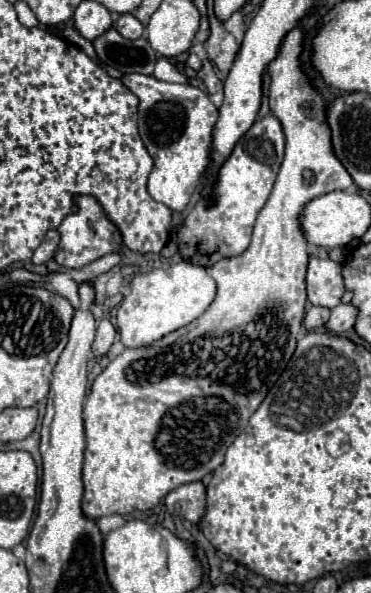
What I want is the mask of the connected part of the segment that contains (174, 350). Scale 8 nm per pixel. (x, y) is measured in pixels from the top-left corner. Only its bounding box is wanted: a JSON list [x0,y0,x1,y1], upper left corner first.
[82,27,354,519]

